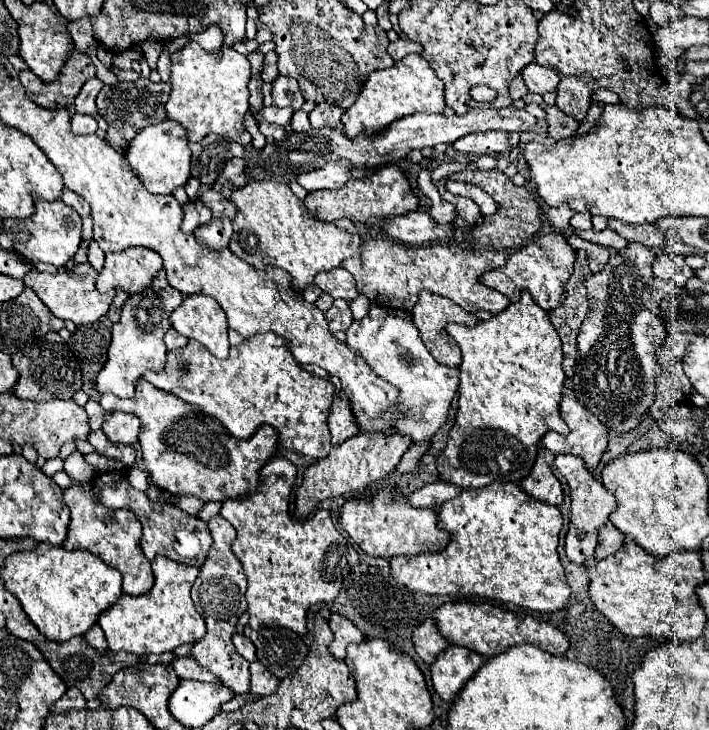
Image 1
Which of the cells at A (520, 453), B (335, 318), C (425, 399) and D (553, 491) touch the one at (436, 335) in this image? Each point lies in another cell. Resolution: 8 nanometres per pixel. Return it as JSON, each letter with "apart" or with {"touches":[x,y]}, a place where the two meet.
{"A":{"touches":[454,340]},"B":"apart","C":{"touches":[428,349]},"D":"apart"}

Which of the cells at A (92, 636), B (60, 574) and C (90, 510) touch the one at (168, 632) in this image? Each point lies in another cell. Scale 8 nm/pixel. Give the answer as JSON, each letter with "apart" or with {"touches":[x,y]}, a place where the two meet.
{"A":{"touches":[103,634]},"B":{"touches":[109,607]},"C":{"touches":[149,589]}}

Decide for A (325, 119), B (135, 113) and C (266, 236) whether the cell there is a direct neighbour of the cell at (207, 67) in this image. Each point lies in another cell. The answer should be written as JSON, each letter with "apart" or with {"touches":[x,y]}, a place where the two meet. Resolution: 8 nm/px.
{"A":"apart","B":{"touches":[168,100]},"C":"apart"}

